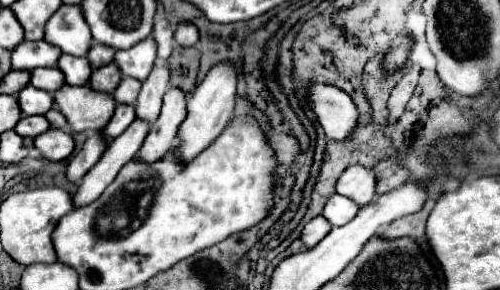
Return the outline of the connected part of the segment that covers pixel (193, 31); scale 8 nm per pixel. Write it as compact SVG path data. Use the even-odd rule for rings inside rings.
M181 22L175 26L175 40L179 46L195 46L199 42L199 30L189 22Z

